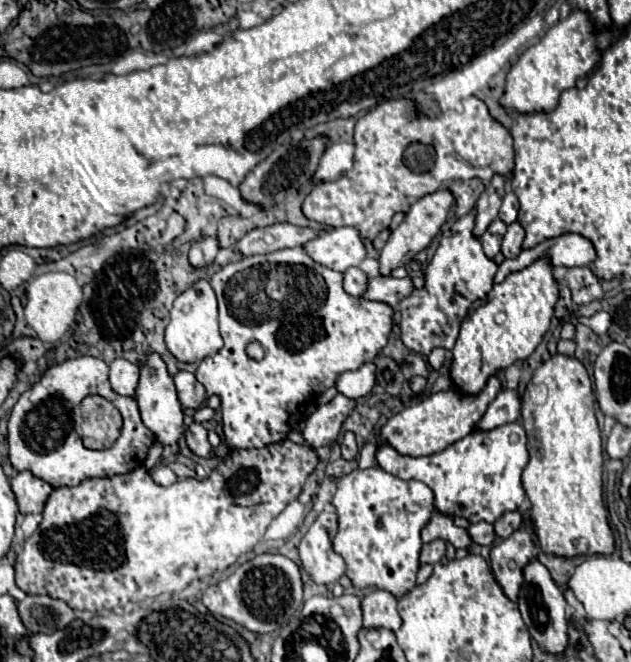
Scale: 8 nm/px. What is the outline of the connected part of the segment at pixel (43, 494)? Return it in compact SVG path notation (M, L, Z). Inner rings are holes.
M19 472L17 476L11 478L11 488L19 504L21 514L29 512L43 512L43 506L53 492L53 486L47 484L45 480L29 474L29 472Z

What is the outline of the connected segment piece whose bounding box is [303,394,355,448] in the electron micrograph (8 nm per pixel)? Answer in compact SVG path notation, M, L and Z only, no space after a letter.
M337 394L325 406L317 406L317 410L307 418L307 426L303 430L305 440L313 448L329 446L339 438L341 426L353 408L355 408L355 400L349 400L343 394Z

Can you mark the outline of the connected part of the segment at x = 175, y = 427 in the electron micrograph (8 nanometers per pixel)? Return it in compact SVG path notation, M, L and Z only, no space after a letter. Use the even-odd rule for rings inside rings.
M149 354L147 364L141 368L141 378L139 378L135 398L137 398L139 410L141 410L143 424L155 434L155 440L161 442L163 446L175 444L181 438L181 434L185 432L185 428L183 428L183 408L177 402L177 390L173 386L173 378L169 376L165 362L161 362L161 358L157 358L157 354Z

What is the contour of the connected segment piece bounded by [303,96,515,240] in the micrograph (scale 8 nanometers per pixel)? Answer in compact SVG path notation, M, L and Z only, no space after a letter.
M469 96L465 98L461 112L447 110L437 118L417 116L415 104L411 100L387 100L387 102L381 102L377 108L369 110L355 124L353 170L345 172L335 182L325 182L315 186L313 192L303 202L303 214L309 220L315 220L325 226L353 226L359 230L363 238L373 240L381 230L389 228L391 218L397 212L407 212L411 204L415 204L419 198L443 188L443 182L472 178L485 182L485 180L491 180L495 174L501 174L507 180L511 180L513 166L515 166L513 138L507 128L503 128L499 122L495 122L489 116L487 106L479 98Z

